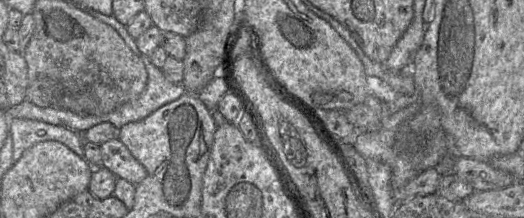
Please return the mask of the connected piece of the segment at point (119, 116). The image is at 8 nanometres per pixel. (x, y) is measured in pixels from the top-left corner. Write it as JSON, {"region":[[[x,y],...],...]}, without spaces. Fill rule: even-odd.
{"region":[[[131,36],[124,41],[145,65],[148,81],[145,90],[135,100],[131,100],[114,111],[98,116],[98,121],[110,123],[120,129],[123,125],[144,119],[163,105],[177,100],[186,93],[182,84],[168,81],[163,72],[144,55]]]}

